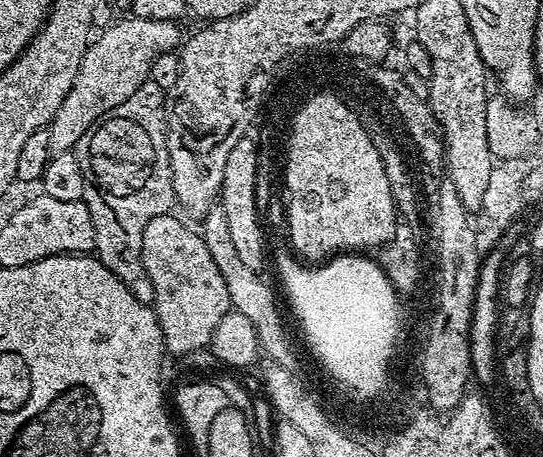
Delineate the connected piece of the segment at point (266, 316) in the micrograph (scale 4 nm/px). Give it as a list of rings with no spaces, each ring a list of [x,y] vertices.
[[[219,208],[210,210],[202,223],[201,235],[207,244],[207,250],[211,254],[215,266],[219,268],[223,282],[227,286],[230,307],[238,314],[247,317],[256,330],[256,336],[260,351],[271,358],[274,365],[281,366],[284,370],[294,371],[297,360],[291,350],[287,334],[277,312],[275,300],[268,286],[260,279],[261,276],[251,271],[243,264],[232,243],[231,232],[228,231],[226,214]]]

